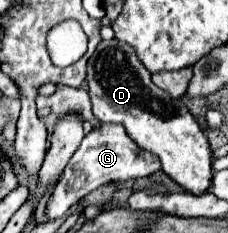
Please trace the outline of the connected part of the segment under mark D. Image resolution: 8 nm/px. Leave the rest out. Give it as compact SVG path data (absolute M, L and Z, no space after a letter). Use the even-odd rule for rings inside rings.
M100 41L86 65L86 85L92 111L102 123L118 123L138 143L138 147L154 153L166 175L192 195L202 195L212 183L212 153L208 155L208 139L196 119L180 99L172 99L156 87L148 69L140 63L134 49L122 41Z

